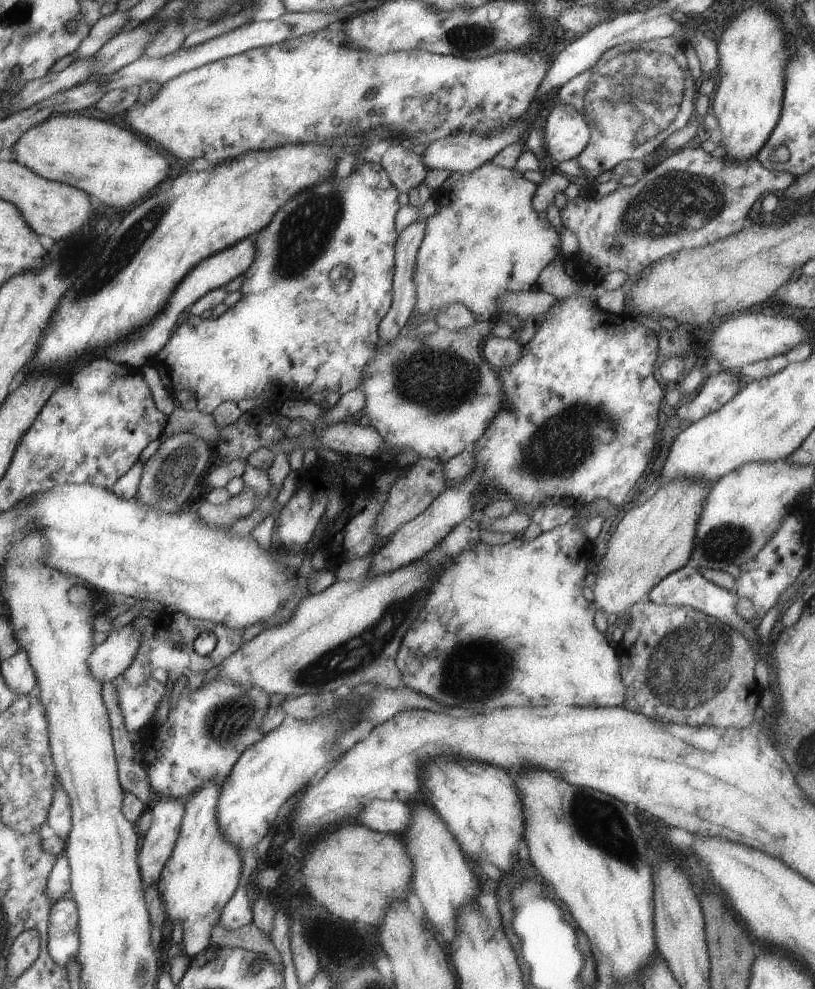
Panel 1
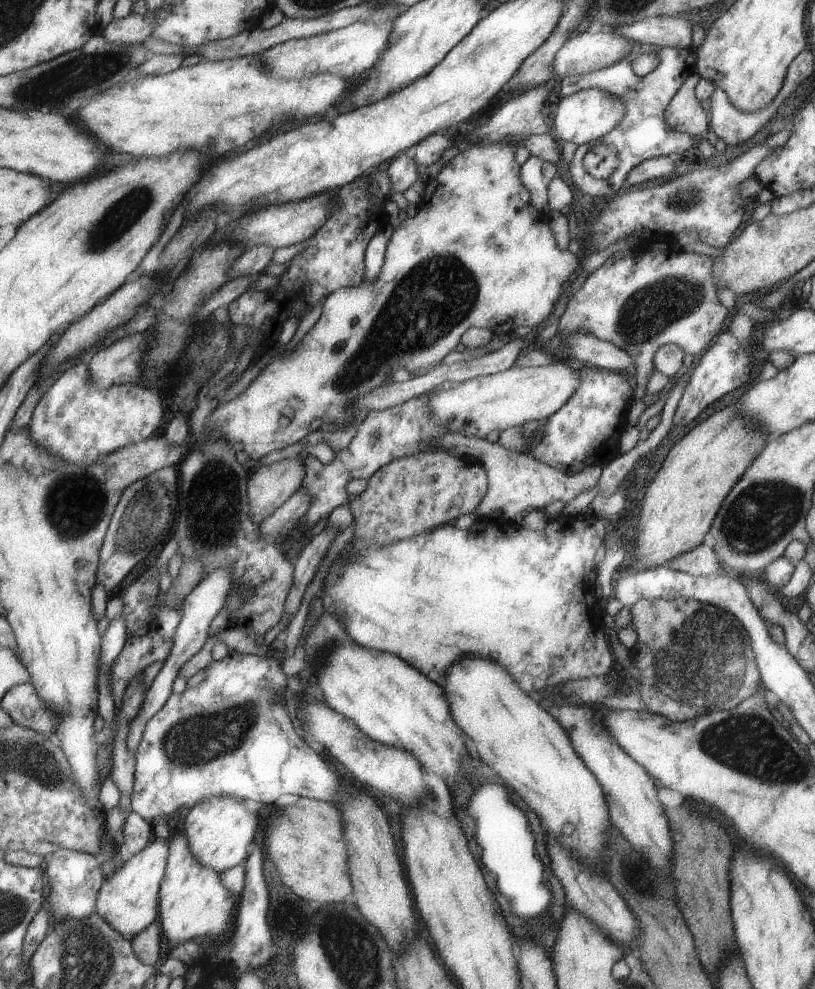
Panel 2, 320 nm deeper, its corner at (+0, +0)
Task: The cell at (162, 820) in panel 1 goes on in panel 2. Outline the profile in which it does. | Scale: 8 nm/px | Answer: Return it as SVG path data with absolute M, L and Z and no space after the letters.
M155 838L143 850L127 856L123 866L109 880L104 880L99 888L95 898L95 913L115 932L119 932L123 939L131 941L135 934L158 919L159 886L163 880L167 857L166 840Z

